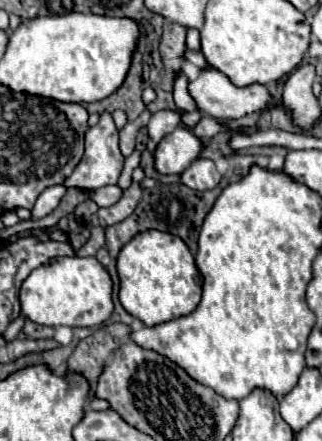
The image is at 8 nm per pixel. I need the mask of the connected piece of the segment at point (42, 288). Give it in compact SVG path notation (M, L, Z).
M55 258L29 274L21 286L21 312L43 326L101 326L113 314L113 282L95 258Z

